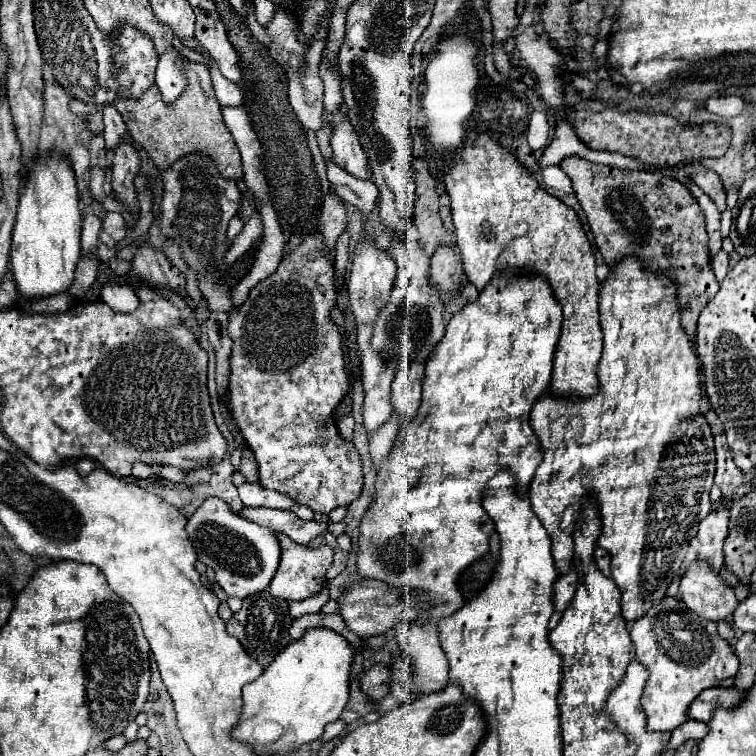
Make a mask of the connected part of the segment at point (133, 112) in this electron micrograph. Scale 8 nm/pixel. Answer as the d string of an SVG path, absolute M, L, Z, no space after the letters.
M190 62L190 70L186 70L186 78L190 80L190 86L176 100L174 106L166 106L162 102L162 94L158 92L156 86L144 92L140 100L130 100L130 98L116 100L116 108L126 120L130 136L134 138L136 144L140 144L150 154L150 158L160 170L168 170L176 160L188 156L190 152L200 152L214 162L222 178L240 182L244 178L240 152L234 144L230 130L222 120L220 104L214 96L208 68L204 64Z

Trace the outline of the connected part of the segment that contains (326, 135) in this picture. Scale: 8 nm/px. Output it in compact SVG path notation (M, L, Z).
M324 120L324 128L316 132L316 138L318 138L318 146L322 150L322 156L326 160L332 160L332 148L330 148L330 136L332 136L332 128L330 128L330 122Z

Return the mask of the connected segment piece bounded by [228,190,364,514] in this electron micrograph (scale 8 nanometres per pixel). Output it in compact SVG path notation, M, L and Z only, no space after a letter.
M330 190L324 196L322 202L322 212L320 212L320 230L316 236L308 236L296 250L292 250L290 254L284 256L284 260L280 262L278 270L266 278L264 282L260 282L256 288L250 290L248 300L236 308L234 312L230 312L230 322L228 322L228 334L234 342L232 346L232 370L230 370L230 412L236 420L236 424L240 426L246 442L250 444L258 468L260 468L260 484L268 490L280 492L290 496L292 500L296 500L298 504L308 506L314 512L322 512L328 514L330 510L338 508L338 506L348 506L352 500L356 500L362 492L364 486L364 476L362 476L362 464L360 464L360 456L358 450L354 448L352 442L346 442L340 438L332 412L338 406L338 402L344 398L344 394L348 392L348 374L346 374L346 362L344 362L344 352L342 352L342 334L340 328L330 320L330 310L336 304L336 288L334 288L334 268L332 268L332 258L334 258L334 244L338 240L338 236L344 232L346 228L346 206L342 202L342 198L338 194L334 194L334 190Z

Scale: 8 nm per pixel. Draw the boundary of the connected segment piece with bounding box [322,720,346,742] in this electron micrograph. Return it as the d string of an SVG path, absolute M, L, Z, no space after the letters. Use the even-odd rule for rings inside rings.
M336 720L336 722L332 722L332 724L328 724L326 726L326 730L324 730L324 734L322 734L322 740L324 742L328 742L328 740L332 740L332 738L336 738L342 730L344 730L344 722L342 720Z

